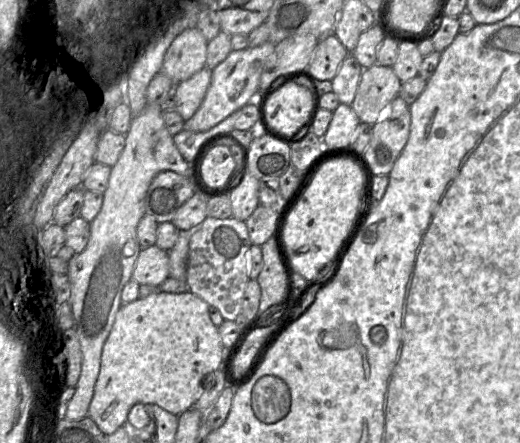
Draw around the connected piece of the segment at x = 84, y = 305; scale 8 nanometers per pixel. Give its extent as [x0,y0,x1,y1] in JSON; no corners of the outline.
[65,105,191,421]

